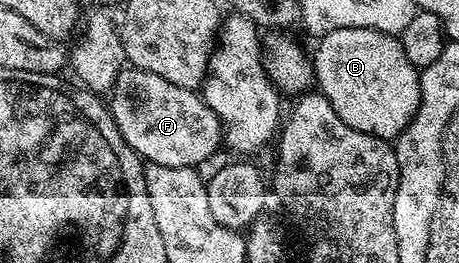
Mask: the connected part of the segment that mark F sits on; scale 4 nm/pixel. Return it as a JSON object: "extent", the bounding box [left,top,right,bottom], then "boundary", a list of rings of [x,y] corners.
{"extent":[108,67,224,169],"boundary":[[[130,67],[122,72],[109,94],[108,108],[110,114],[114,116],[120,135],[126,140],[126,145],[132,147],[143,162],[151,165],[181,169],[197,167],[202,160],[217,154],[224,141],[222,120],[195,90],[176,87],[176,83],[168,83],[168,79],[160,79],[160,75],[152,75],[152,71]]]}

